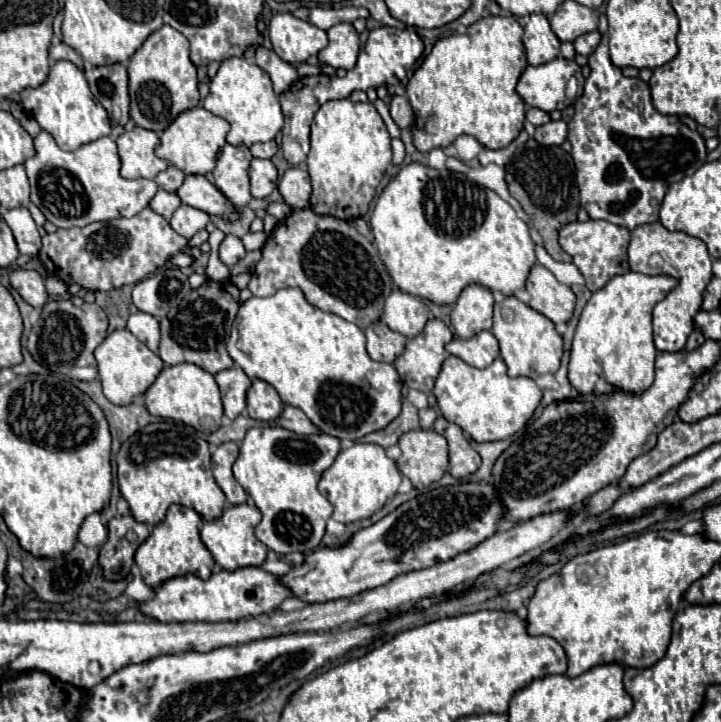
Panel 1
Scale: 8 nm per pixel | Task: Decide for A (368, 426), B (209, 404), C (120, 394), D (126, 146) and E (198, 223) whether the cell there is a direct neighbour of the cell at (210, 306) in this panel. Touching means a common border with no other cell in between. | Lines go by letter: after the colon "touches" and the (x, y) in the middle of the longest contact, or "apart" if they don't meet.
A: touches (230, 334)
B: touches (193, 364)
C: touches (160, 358)
D: apart
E: apart

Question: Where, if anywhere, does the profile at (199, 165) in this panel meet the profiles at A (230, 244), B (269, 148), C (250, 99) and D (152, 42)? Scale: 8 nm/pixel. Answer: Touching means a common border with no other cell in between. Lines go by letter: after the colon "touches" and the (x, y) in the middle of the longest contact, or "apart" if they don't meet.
A: apart
B: apart
C: touches (221, 118)
D: touches (177, 116)

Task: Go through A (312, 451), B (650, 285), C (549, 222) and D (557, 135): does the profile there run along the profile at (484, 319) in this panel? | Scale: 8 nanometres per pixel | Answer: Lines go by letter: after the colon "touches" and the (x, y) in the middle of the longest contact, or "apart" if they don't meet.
A: apart
B: apart
C: apart
D: apart

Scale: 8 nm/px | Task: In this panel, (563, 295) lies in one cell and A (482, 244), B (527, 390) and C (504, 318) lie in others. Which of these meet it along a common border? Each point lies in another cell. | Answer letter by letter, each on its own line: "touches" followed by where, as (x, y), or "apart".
A: touches (528, 274)
B: apart
C: touches (542, 314)

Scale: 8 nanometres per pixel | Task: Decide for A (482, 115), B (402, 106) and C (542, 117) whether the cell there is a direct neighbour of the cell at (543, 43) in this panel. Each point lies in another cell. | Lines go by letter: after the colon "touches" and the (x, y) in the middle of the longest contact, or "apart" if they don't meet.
A: touches (523, 45)
B: apart
C: apart

